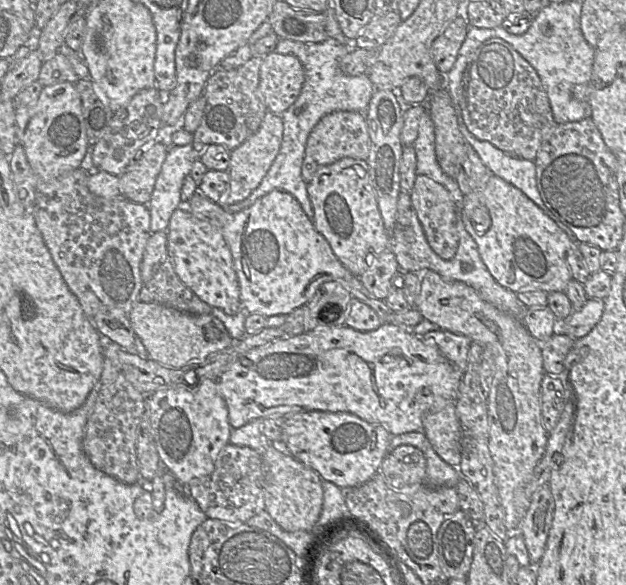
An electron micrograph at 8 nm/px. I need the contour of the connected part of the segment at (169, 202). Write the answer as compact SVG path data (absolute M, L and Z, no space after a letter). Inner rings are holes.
M183 128L171 136L172 147L169 148L166 159L157 177L151 198L146 205L150 212L150 231L152 234L166 232L170 218L175 210L180 208L181 188L184 179L190 174L193 163L198 160L199 153L193 148L193 133Z

